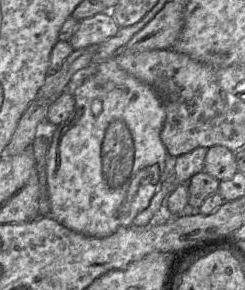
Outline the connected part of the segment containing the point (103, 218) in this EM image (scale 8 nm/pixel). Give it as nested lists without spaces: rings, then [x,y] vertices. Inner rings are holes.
[[[111,57],[97,64],[95,74],[87,77],[79,86],[66,91],[70,91],[75,99],[75,110],[70,119],[57,125],[47,153],[47,189],[51,205],[49,215],[77,233],[88,237],[105,238],[112,235],[121,226],[132,225],[135,217],[149,206],[152,197],[160,187],[160,178],[167,162],[167,150],[160,137],[166,113],[154,90],[121,69]]]

